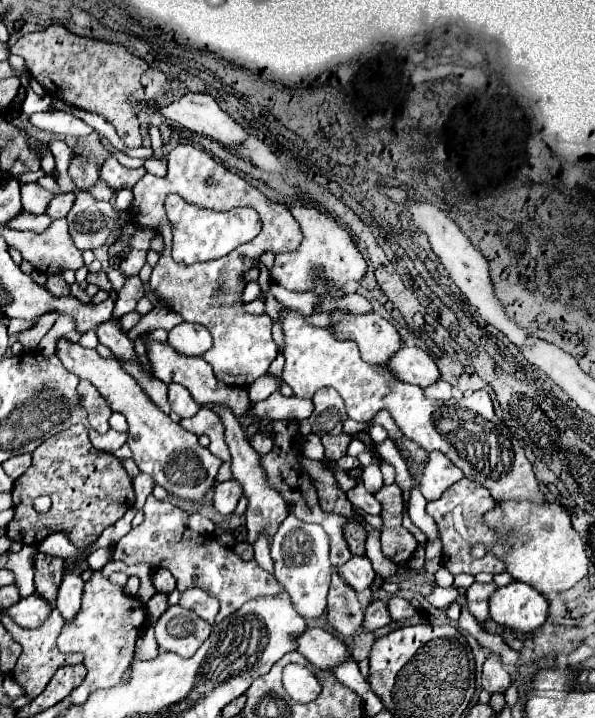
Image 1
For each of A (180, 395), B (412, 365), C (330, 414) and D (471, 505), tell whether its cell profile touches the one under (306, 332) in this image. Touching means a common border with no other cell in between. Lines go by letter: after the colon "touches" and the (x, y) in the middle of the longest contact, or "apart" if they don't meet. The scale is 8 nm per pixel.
A: apart
B: touches (401, 378)
C: touches (338, 394)
D: touches (483, 485)

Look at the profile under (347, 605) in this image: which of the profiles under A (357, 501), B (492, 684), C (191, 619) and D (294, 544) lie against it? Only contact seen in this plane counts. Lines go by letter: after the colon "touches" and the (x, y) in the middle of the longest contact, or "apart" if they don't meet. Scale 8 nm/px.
A: apart
B: apart
C: apart
D: touches (328, 590)

